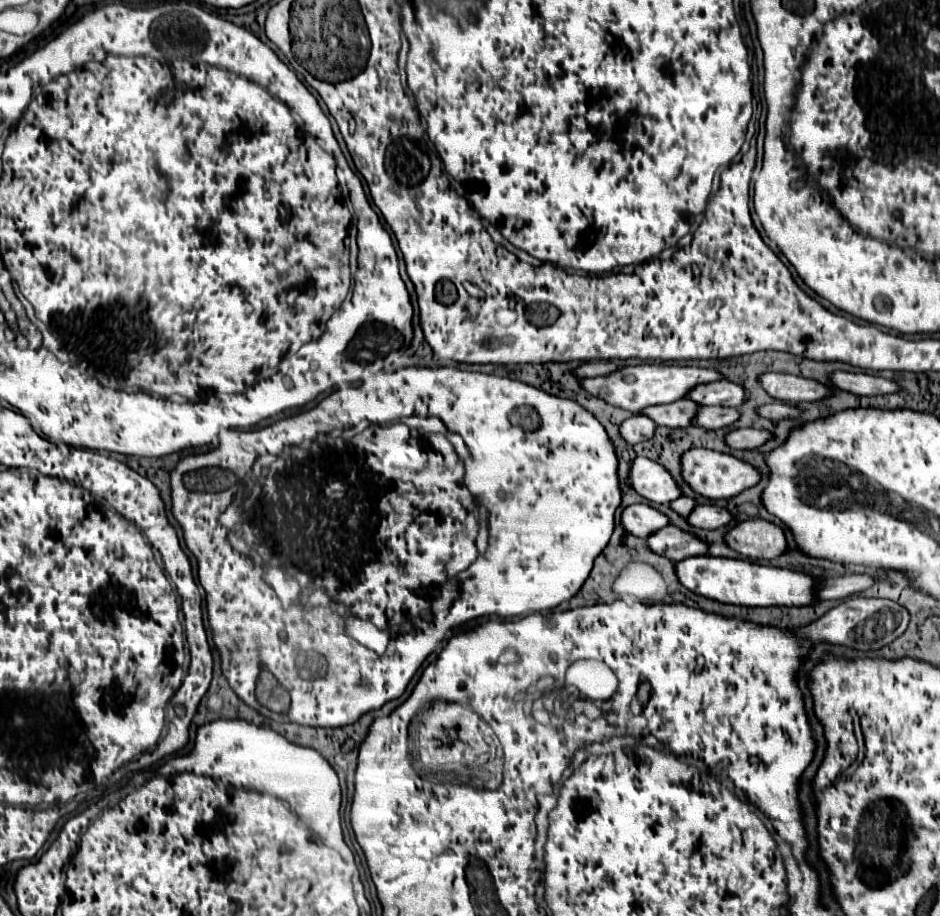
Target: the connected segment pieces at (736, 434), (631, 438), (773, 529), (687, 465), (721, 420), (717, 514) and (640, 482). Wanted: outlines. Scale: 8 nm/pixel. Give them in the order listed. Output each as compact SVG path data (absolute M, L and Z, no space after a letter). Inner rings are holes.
M735 429L725 435L725 443L733 449L753 449L771 439L771 433L765 429Z
M631 415L629 419L625 419L621 423L619 433L629 445L635 445L635 443L641 443L645 439L651 439L655 433L655 427L657 425L651 423L651 419L645 419L643 415Z
M751 519L737 523L727 535L725 543L749 559L775 559L785 553L787 541L781 527L765 519Z
M697 447L691 451L685 451L685 455L681 455L681 475L697 495L703 495L707 499L733 497L739 491L743 491L759 481L759 471L753 465L749 465L741 459L735 459L727 453L719 453L719 451L711 451L711 449L697 449Z
M699 407L693 417L693 425L703 429L721 429L739 419L739 411L733 407Z
M697 505L697 509L693 509L687 517L687 523L699 529L717 529L721 525L727 525L729 521L731 515L715 505Z
M635 457L629 469L631 487L653 503L671 503L681 495L677 483L659 463L647 457Z

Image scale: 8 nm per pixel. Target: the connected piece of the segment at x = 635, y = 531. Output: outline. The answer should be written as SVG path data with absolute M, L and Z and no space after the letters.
M641 503L641 505L629 505L623 509L621 525L627 533L645 539L645 535L651 535L653 531L669 525L669 519L661 511Z

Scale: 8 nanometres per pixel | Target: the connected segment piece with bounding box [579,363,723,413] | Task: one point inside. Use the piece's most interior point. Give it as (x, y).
(633, 387)

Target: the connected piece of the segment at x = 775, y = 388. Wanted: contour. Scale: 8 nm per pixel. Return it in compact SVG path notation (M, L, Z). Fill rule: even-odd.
M763 373L763 375L759 375L759 383L773 399L781 399L791 405L801 403L801 401L817 401L817 399L829 395L829 387L825 387L813 379L799 377L799 375Z

